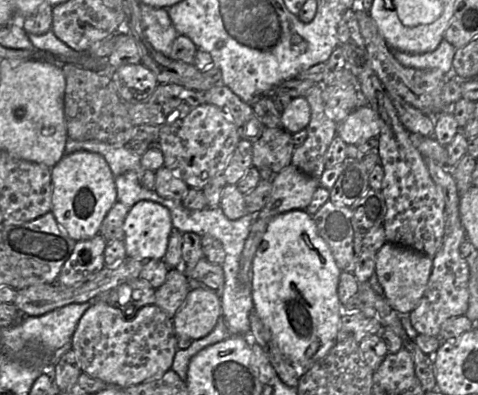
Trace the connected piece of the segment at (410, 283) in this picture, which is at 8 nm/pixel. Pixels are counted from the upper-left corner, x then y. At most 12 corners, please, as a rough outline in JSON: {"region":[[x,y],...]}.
{"region":[[386,242],[374,273],[394,310],[411,312],[432,257]]}

